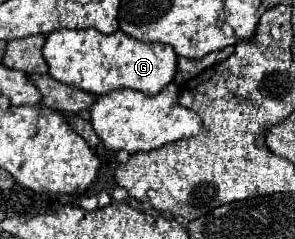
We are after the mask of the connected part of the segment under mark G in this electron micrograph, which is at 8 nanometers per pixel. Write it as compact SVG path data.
M95 28L55 30L47 36L43 56L49 64L49 74L55 80L97 96L121 88L133 88L143 94L155 96L159 90L171 84L177 74L177 54L173 46L137 42L121 30L113 34L103 34Z

